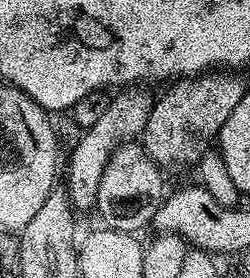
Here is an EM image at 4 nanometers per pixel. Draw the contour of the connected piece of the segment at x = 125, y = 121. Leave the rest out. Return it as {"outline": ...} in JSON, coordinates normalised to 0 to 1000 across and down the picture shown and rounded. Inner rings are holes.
{"outline":[[[488,320],[472,342],[436,360],[428,392],[364,460],[332,468],[312,489],[312,511],[292,518],[280,590],[260,590],[264,662],[256,683],[280,709],[280,741],[300,763],[328,766],[380,741],[400,680],[400,637],[416,637],[416,594],[464,550],[464,536],[496,514],[548,504],[564,489],[576,450],[592,435],[592,406],[616,385],[616,356],[584,320]]]}

